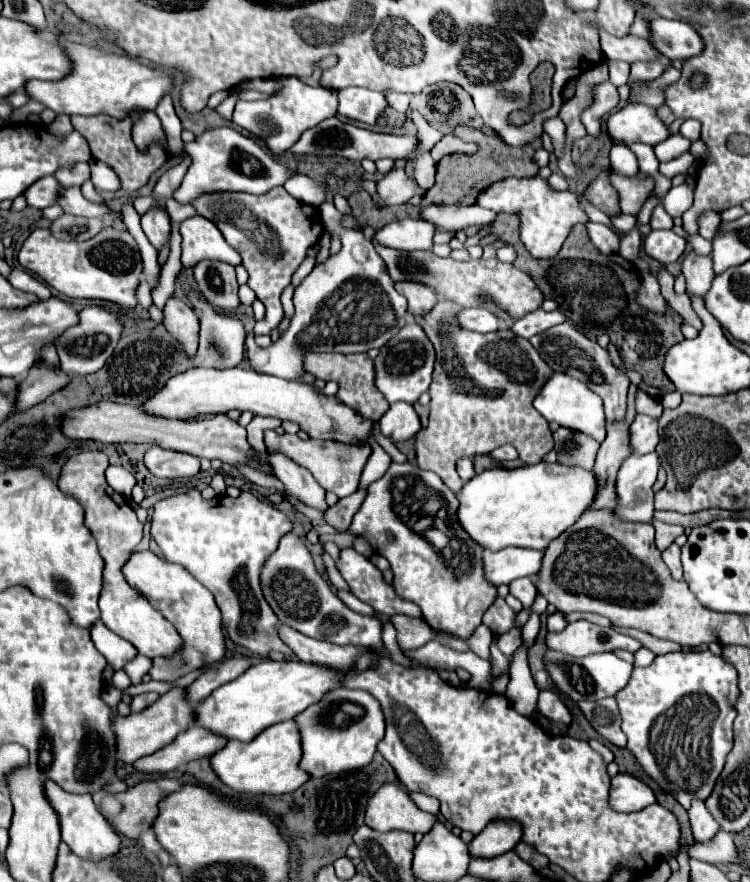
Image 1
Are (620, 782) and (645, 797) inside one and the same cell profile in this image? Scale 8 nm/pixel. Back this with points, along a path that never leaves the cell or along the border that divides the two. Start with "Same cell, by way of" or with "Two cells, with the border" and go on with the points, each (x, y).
Same cell, by way of (631, 793)

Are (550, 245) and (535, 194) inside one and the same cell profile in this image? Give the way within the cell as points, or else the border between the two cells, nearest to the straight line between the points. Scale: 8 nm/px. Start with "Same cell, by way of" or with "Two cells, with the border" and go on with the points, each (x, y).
Same cell, by way of (544, 246), (547, 225)

